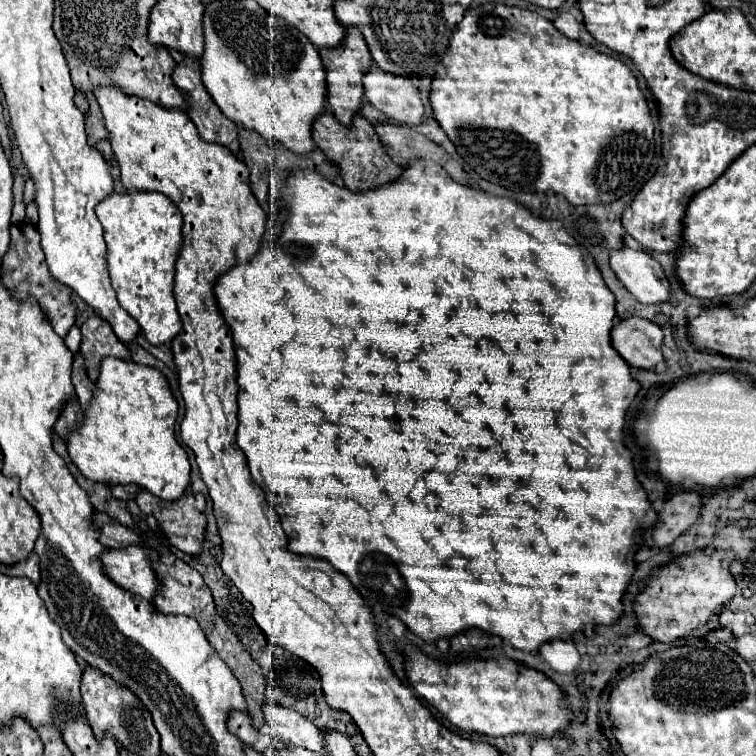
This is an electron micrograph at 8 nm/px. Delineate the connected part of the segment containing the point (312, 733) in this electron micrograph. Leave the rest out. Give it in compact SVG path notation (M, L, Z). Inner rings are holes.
M268 701L264 705L264 713L266 713L266 725L276 731L278 739L326 755L322 745L322 731L312 721L302 717L298 711Z

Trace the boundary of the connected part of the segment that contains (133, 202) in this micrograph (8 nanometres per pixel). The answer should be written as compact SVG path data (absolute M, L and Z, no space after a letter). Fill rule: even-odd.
M156 191L110 193L98 203L98 219L108 245L108 269L120 305L138 321L154 345L170 343L180 331L174 301L174 263L182 245L182 213L168 197Z

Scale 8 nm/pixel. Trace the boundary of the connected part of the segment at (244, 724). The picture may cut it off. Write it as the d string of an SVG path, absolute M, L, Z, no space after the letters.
M230 711L228 729L246 745L252 745L258 737L256 729L252 727L252 719L248 717L248 713L242 713L242 711Z

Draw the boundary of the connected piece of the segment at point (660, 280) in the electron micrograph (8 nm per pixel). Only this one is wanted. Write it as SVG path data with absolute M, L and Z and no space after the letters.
M622 247L612 251L610 269L640 303L662 303L670 299L670 283L660 263L644 249Z

